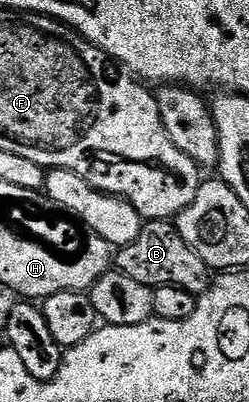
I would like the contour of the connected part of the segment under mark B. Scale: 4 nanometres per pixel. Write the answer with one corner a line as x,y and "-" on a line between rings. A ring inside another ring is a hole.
146,221
143,224
140,235
136,235
136,239
132,239
132,243
121,246
117,250
116,269
117,272
136,279
136,283
144,283
151,287
175,285
176,287
184,287
187,291
195,295
205,293
209,289
212,280
210,266
204,263
204,259
200,259
200,255
193,247
188,243
184,243
184,239
178,233
177,224
171,223
170,221

